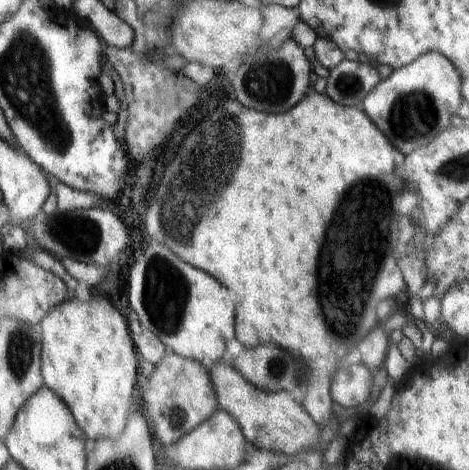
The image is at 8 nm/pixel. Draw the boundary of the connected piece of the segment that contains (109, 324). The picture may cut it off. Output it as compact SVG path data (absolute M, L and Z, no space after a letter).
M75 296L52 307L39 323L44 386L68 405L88 438L115 439L134 407L134 387L142 382L127 318L102 296L88 301Z

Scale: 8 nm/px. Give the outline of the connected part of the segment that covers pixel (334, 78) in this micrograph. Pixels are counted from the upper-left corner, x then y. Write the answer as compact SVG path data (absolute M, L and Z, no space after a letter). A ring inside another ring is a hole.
M344 59L329 71L326 94L344 107L363 110L364 97L381 81L377 66Z

